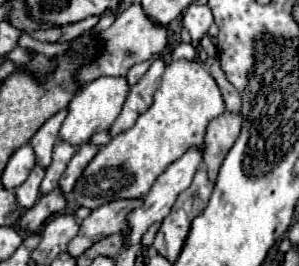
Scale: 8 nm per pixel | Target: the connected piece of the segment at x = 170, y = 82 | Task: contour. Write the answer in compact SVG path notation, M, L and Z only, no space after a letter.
M172 60L166 66L160 88L154 92L154 100L152 100L150 108L136 120L136 124L130 130L114 136L106 146L102 146L98 150L98 154L94 156L94 160L86 166L86 170L82 172L82 176L78 178L76 186L72 190L74 200L86 208L98 208L110 200L108 194L112 190L114 190L114 200L118 200L118 198L144 198L146 192L152 188L154 180L166 170L168 164L178 160L190 148L204 150L204 134L206 134L208 122L218 118L224 112L226 112L226 106L224 106L220 88L208 70L200 62Z

